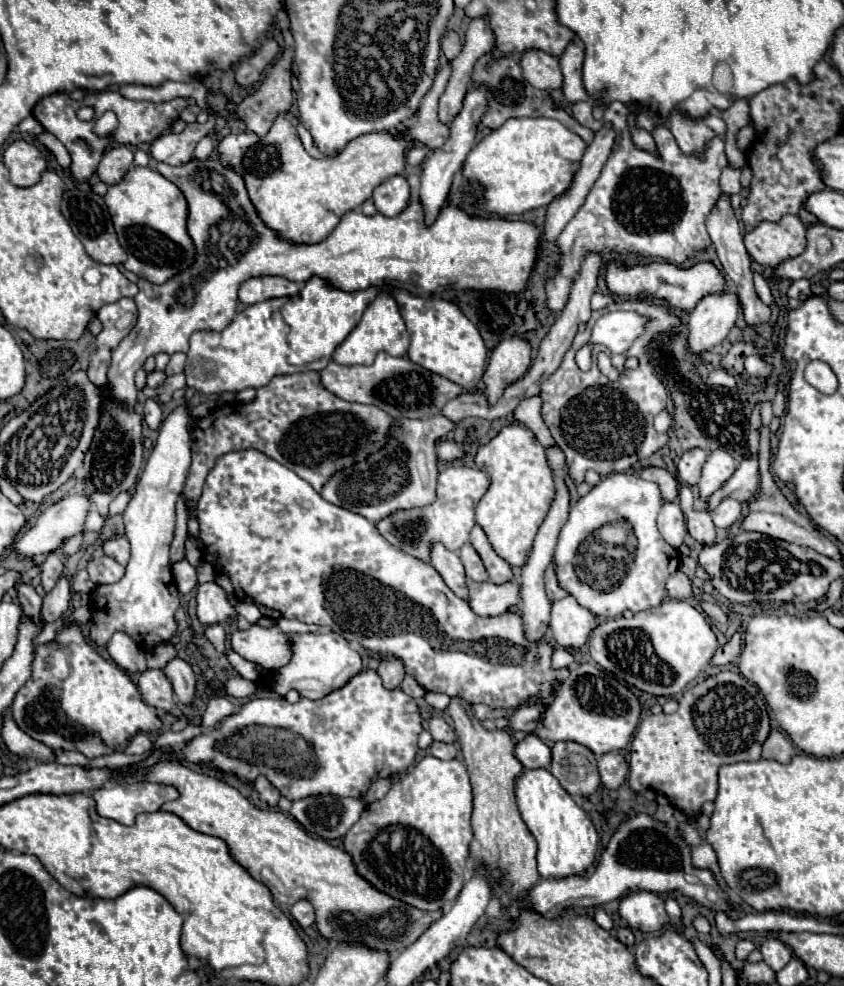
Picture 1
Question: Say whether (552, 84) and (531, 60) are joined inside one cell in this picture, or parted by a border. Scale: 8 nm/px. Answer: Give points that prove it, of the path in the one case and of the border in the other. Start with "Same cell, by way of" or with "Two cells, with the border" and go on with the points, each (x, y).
Same cell, by way of (551, 78)

